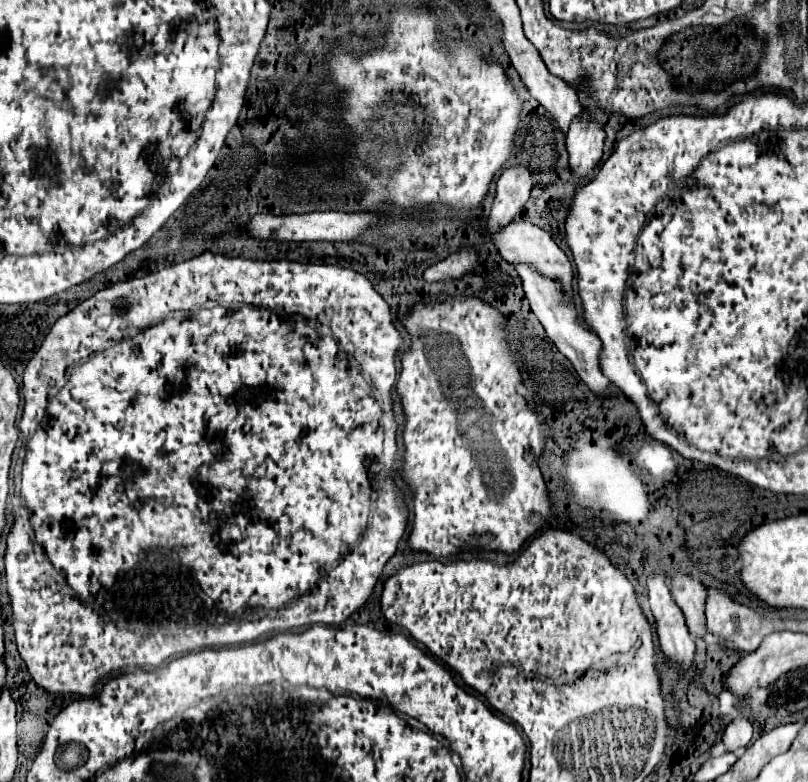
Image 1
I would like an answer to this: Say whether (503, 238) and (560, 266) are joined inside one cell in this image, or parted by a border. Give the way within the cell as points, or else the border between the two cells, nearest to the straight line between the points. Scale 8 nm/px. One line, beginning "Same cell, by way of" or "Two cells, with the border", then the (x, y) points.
Same cell, by way of (549, 267)

